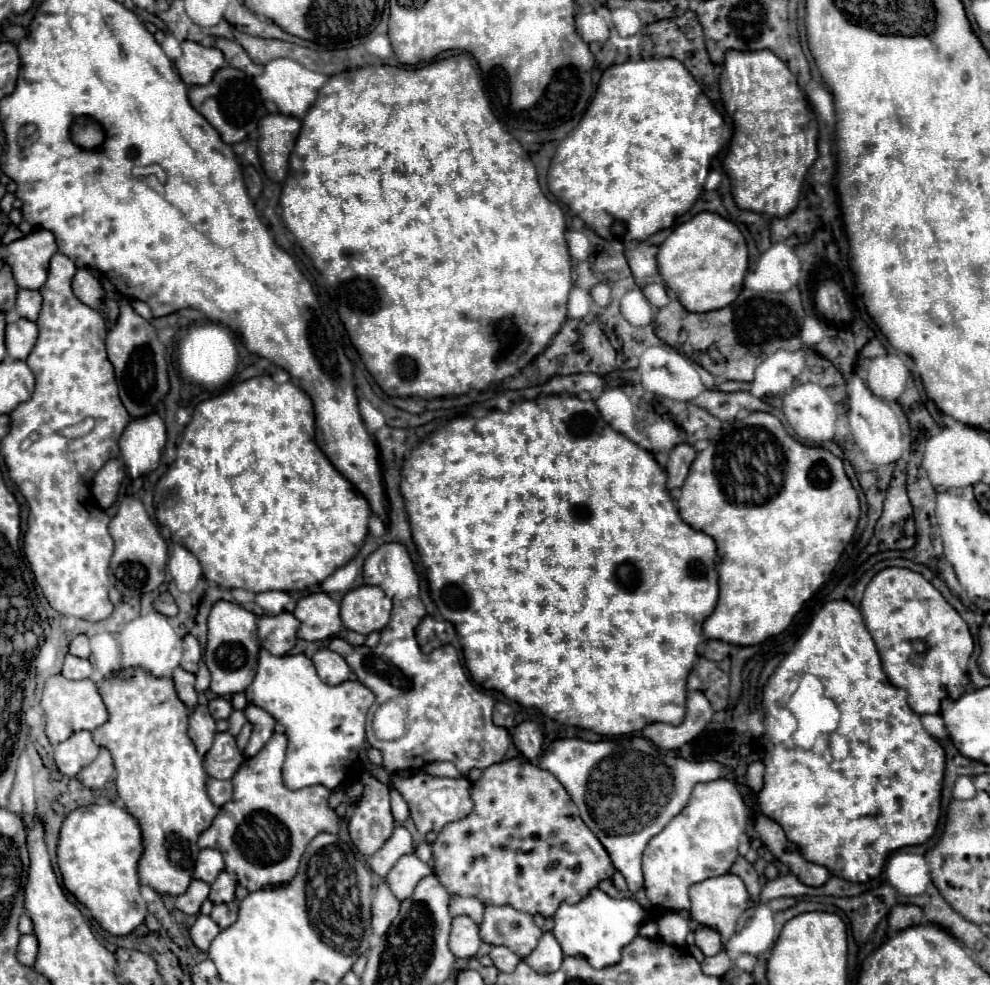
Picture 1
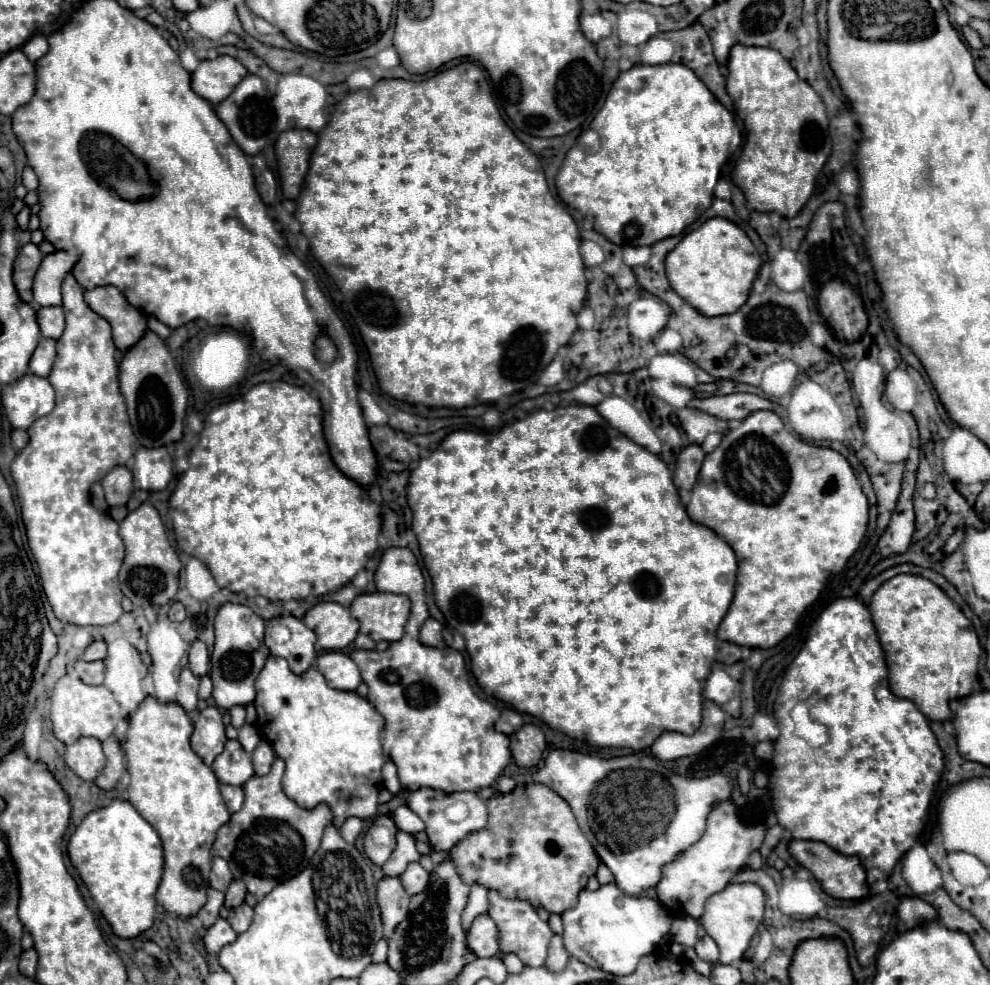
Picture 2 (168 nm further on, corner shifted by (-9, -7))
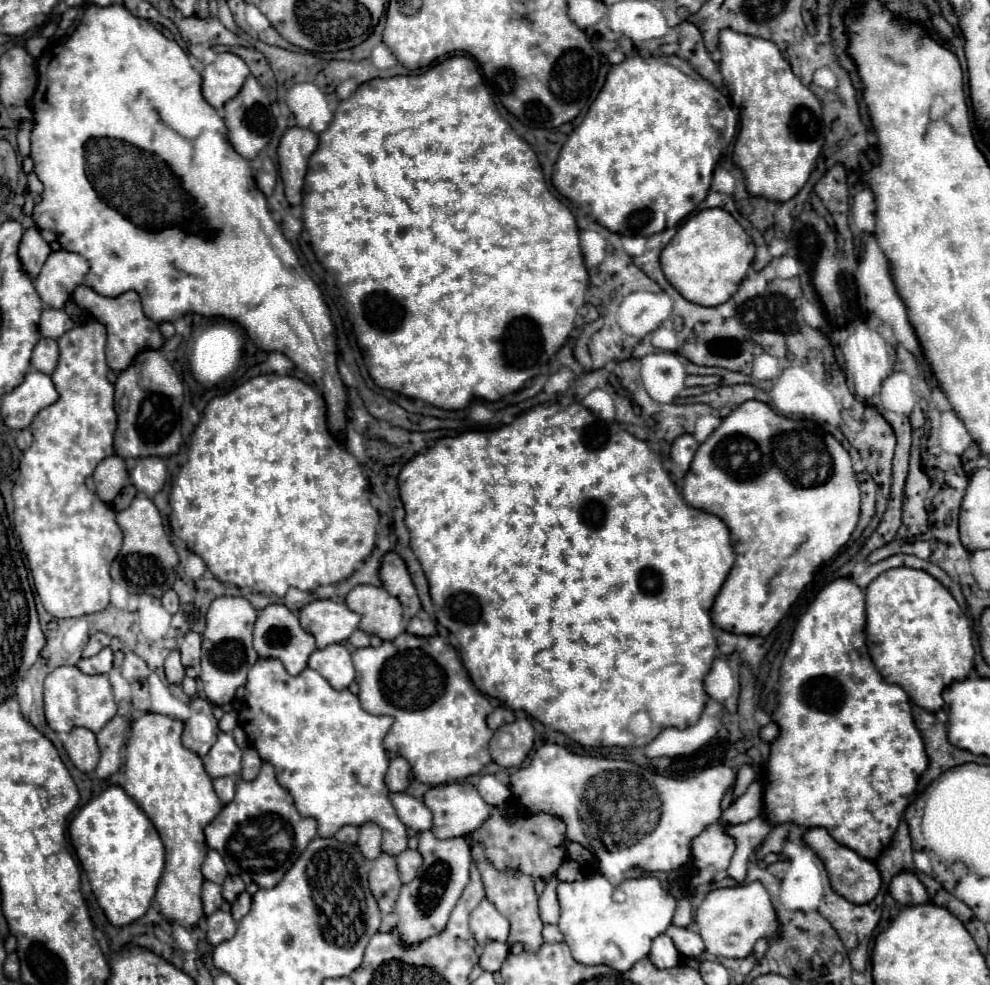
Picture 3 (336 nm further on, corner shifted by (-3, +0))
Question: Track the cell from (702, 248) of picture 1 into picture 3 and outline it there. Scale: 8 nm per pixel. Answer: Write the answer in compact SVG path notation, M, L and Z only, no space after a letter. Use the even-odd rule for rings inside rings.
M703 209L679 225L675 237L661 253L665 279L691 303L717 307L727 301L755 257L755 243L725 209Z

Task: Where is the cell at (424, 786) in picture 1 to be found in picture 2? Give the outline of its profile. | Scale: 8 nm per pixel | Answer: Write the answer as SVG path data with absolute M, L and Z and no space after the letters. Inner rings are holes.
M419 788L417 792L407 792L407 806L425 822L425 832L433 850L451 850L469 832L481 830L487 822L485 800L475 792L441 792L435 788Z

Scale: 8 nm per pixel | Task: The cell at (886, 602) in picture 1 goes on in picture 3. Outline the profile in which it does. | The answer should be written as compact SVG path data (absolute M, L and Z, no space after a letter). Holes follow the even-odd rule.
M897 567L881 573L877 579L869 583L865 603L867 603L865 625L867 647L883 679L903 687L903 691L911 697L915 705L931 713L943 709L945 707L945 701L941 697L943 689L953 681L967 679L969 671L973 669L973 635L953 595L929 573L911 567Z

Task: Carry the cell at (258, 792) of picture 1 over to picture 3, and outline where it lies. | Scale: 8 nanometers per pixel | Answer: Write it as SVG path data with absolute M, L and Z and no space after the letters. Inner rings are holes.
M263 763L255 781L243 781L237 777L237 791L231 803L223 807L223 811L205 827L207 845L221 853L225 865L229 867L231 875L241 875L245 881L255 881L259 887L275 887L287 869L297 861L303 849L309 845L311 839L317 835L317 823L313 819L301 817L293 805L293 797L283 789L275 779L275 769L269 763Z

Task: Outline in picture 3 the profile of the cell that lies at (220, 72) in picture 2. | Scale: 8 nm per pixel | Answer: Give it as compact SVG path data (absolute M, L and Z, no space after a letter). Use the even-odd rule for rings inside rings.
M219 53L217 59L201 71L201 77L203 97L211 107L221 111L223 105L243 87L243 81L249 77L249 67L239 55Z

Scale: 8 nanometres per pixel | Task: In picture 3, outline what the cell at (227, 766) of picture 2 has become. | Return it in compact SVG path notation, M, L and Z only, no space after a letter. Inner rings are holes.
M219 733L217 743L203 757L203 765L209 777L237 775L241 771L241 749L233 741L231 733Z

